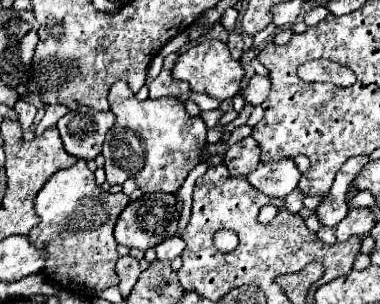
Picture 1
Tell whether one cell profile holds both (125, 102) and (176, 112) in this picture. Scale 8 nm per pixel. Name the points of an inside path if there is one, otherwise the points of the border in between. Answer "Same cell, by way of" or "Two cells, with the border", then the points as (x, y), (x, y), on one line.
Same cell, by way of (150, 121)

